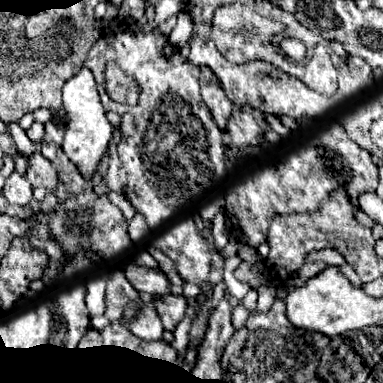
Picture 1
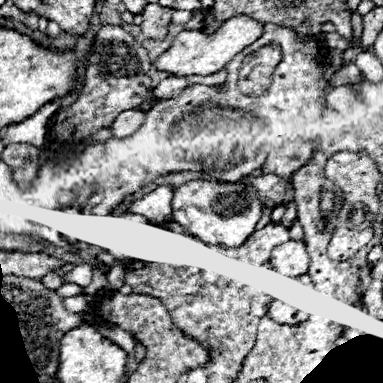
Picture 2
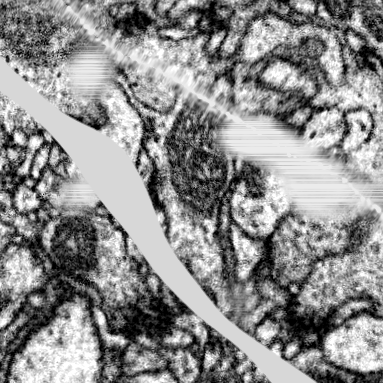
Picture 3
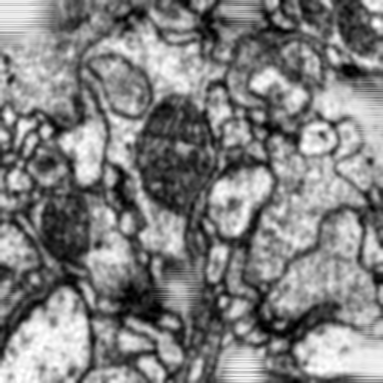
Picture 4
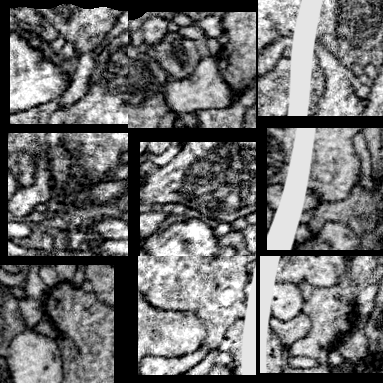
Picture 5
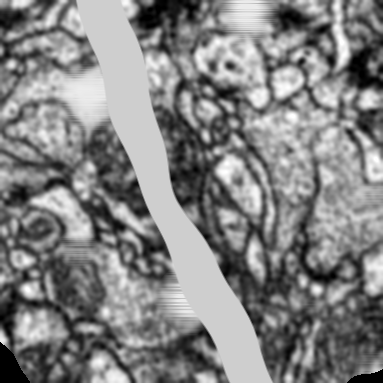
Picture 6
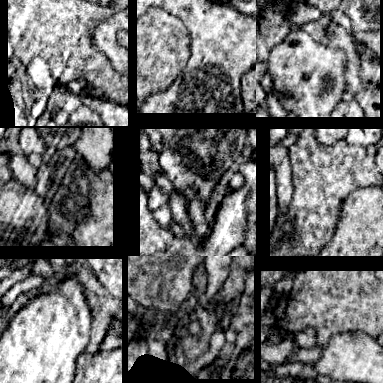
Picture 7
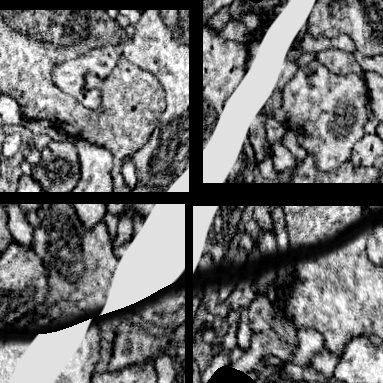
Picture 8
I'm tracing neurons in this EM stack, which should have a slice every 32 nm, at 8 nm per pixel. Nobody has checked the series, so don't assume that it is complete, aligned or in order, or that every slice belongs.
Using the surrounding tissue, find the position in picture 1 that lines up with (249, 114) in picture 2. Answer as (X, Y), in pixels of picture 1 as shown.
(157, 103)

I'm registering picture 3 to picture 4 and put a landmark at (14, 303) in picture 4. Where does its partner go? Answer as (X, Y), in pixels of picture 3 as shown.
(19, 329)

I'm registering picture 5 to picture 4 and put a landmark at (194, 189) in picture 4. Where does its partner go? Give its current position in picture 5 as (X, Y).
(198, 206)

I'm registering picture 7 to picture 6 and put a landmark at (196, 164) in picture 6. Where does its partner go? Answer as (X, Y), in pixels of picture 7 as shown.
(233, 154)

